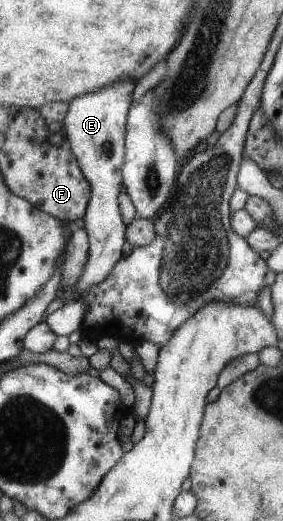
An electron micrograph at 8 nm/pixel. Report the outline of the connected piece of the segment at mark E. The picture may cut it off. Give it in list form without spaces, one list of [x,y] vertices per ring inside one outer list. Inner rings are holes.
[[[127,77],[99,91],[83,93],[83,96],[75,97],[75,100],[67,103],[67,115],[63,119],[67,146],[77,159],[91,189],[84,227],[89,241],[89,253],[81,277],[75,285],[75,300],[89,289],[102,284],[123,253],[121,249],[125,245],[125,225],[121,221],[117,197],[121,193],[121,183],[125,183],[122,166],[125,164],[126,154],[126,122],[133,107],[136,87],[135,82]]]

